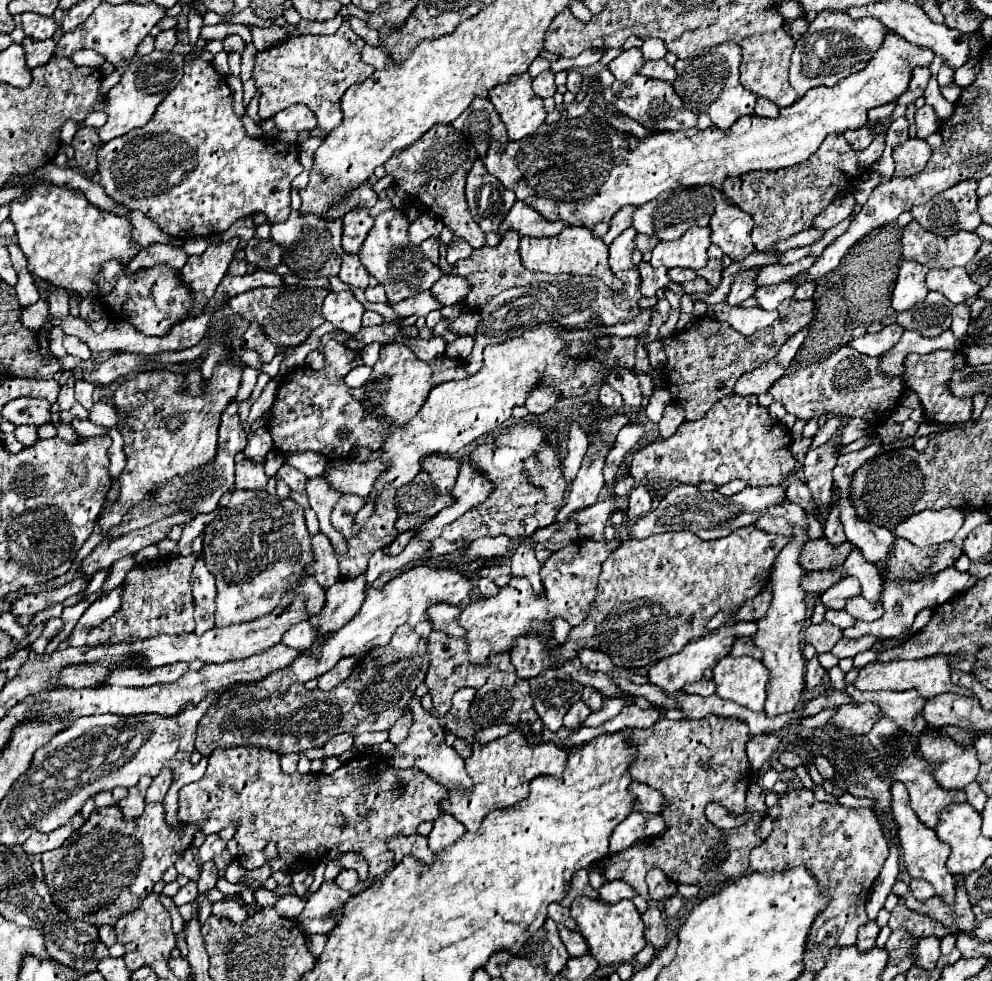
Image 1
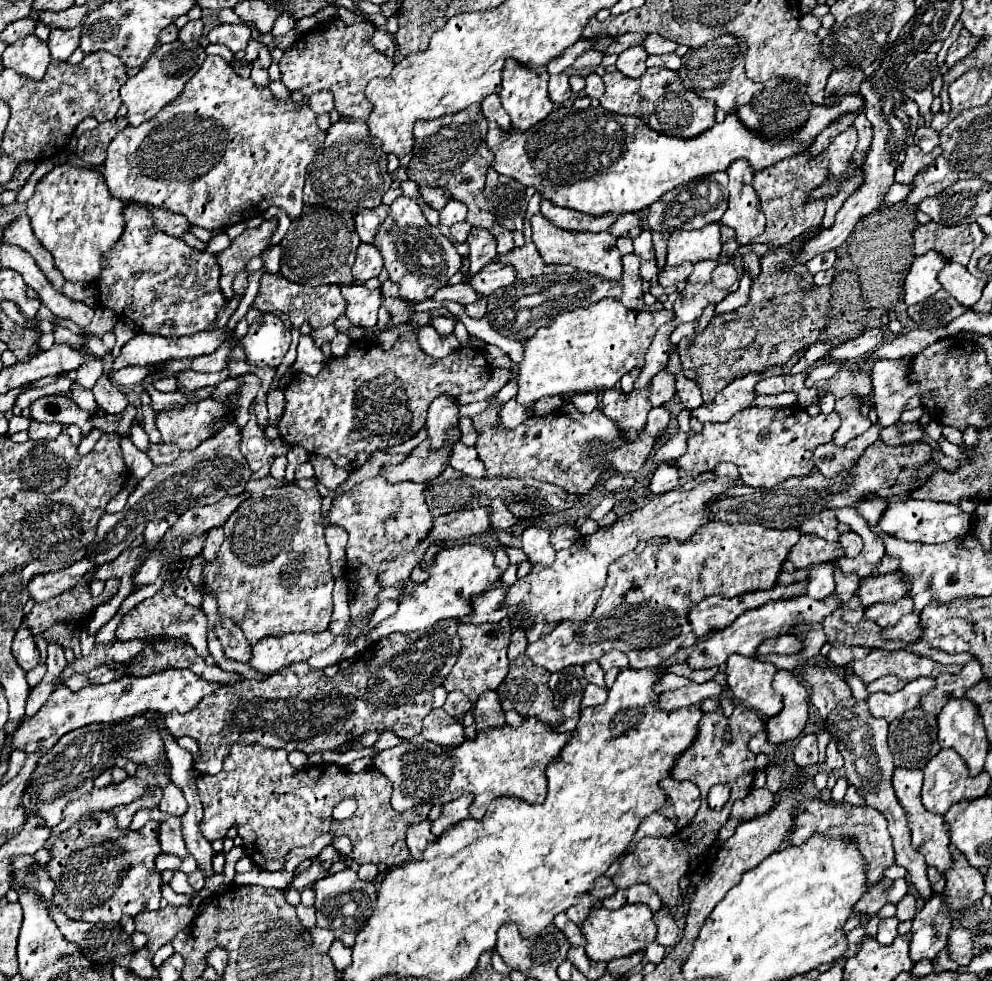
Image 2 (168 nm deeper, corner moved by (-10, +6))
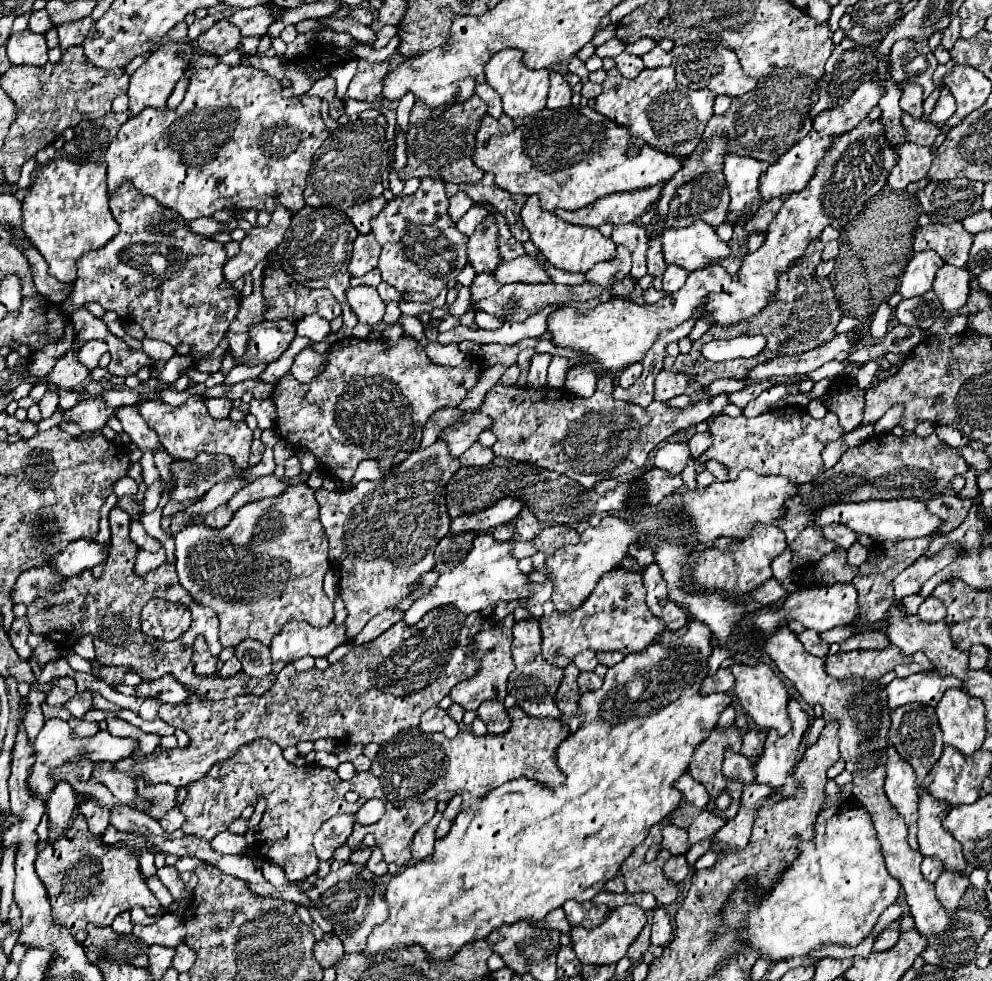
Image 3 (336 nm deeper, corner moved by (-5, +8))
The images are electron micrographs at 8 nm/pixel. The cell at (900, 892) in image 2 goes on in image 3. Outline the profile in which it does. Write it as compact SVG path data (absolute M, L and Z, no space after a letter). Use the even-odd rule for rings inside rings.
M852 798L824 808L816 818L814 838L808 842L800 840L796 848L796 860L788 868L784 868L776 884L768 892L756 894L756 888L750 884L750 880L742 880L740 884L736 884L736 888L732 890L724 908L718 914L720 926L734 930L742 944L756 950L760 958L768 960L770 964L792 958L804 958L810 952L820 950L828 944L858 946L872 932L872 926L876 924L878 916L890 904L896 902L900 892L900 880L890 876L890 872L884 866L884 858L878 848L878 838L870 814L860 802Z

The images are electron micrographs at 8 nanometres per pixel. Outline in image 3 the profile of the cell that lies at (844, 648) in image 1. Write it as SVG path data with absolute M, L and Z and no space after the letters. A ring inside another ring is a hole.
M930 596L920 604L916 618L922 620L922 622L940 622L944 618L944 614L946 614L946 610L944 610L942 602L936 600L934 596Z

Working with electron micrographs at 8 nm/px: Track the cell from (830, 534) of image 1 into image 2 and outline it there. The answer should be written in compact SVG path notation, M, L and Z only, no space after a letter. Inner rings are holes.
M855 532L843 534L841 540L839 540L839 544L843 546L847 558L855 558L855 556L861 552L861 548L863 548L863 540L861 540L861 536L857 536Z

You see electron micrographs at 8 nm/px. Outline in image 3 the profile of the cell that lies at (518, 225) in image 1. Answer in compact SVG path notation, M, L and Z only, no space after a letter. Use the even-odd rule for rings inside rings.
M662 186L654 188L644 188L636 192L622 192L622 194L612 194L596 200L596 204L590 204L588 208L580 208L574 212L564 212L564 210L554 210L556 216L562 220L576 224L576 226L590 226L598 228L604 222L610 222L614 226L628 224L640 220L640 216L646 212L646 208L660 198Z

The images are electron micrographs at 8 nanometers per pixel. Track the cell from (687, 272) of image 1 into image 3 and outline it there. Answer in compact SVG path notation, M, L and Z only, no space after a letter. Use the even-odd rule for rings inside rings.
M668 266L666 272L664 272L664 276L662 276L662 290L668 292L668 294L676 292L678 288L684 286L686 278L688 278L688 272L684 268L680 268L680 266Z

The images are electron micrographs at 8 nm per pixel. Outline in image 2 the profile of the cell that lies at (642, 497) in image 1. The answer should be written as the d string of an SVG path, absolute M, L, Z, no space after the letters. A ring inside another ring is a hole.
M663 462L657 466L657 470L653 472L653 478L651 478L651 484L649 484L649 490L659 496L659 494L665 494L669 490L675 490L679 486L679 480L681 480L681 474L679 474L679 468L673 464L673 462Z

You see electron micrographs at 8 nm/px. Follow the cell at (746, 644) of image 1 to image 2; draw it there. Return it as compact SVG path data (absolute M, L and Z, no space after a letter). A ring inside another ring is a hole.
M785 634L781 638L775 638L771 642L765 642L757 654L769 654L769 652L775 652L775 654L797 654L803 650L803 642L799 638L795 638L793 634Z

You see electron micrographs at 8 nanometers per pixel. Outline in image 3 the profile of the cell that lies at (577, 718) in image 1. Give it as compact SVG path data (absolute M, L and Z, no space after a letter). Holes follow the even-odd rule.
M582 672L578 676L578 686L580 686L580 692L592 692L592 690L598 690L602 686L602 678L596 676L594 672Z

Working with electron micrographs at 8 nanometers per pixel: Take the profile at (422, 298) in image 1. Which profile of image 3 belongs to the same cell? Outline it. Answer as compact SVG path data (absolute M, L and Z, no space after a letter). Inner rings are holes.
M488 272L488 274L478 274L478 276L474 278L472 286L470 286L470 294L472 294L472 296L470 296L470 304L474 304L476 300L484 300L484 298L496 294L498 288L500 288L500 284L494 282L494 278L492 278L490 272Z

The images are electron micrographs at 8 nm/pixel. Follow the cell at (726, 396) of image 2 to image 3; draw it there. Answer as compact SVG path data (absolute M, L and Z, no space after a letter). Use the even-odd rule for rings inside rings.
M600 376L596 384L596 392L590 398L580 398L570 394L568 390L554 390L554 388L516 388L516 386L502 386L496 384L488 390L480 412L486 412L492 418L492 434L496 434L496 444L492 446L494 456L512 458L524 464L532 464L538 468L548 468L558 474L564 474L576 480L582 488L594 488L598 482L606 478L620 478L634 470L640 470L648 458L648 454L670 434L690 428L698 422L706 422L710 416L722 414L728 406L728 394L718 394L708 400L700 400L690 404L688 408L668 408L666 402L652 402L648 408L640 408L628 402L620 402L612 398L612 376Z

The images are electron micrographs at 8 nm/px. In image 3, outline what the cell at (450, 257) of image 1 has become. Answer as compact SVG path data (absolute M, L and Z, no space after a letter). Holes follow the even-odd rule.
M488 216L488 220L480 222L476 226L476 232L468 238L468 260L472 262L476 274L492 272L500 264L498 244L496 244L498 228L494 224L494 218Z

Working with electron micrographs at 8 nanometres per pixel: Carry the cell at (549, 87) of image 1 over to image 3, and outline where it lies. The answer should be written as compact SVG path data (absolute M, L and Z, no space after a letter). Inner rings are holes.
M550 72L550 92L548 92L548 108L566 108L570 106L572 90L566 84L564 76L560 72Z

